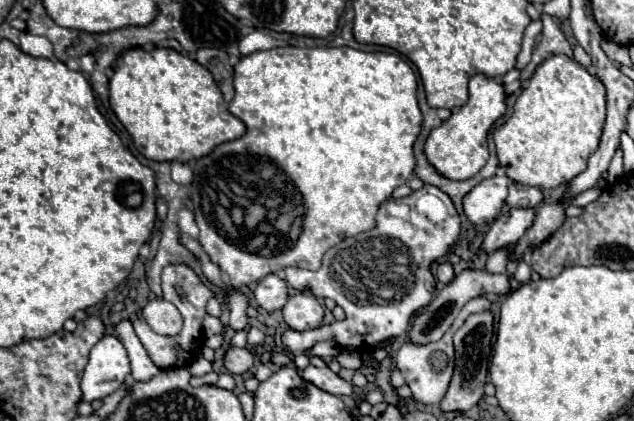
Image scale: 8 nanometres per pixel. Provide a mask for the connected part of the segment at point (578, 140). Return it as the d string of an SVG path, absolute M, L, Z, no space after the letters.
M552 55L536 69L516 99L512 117L494 131L498 161L516 183L540 189L562 187L586 169L588 157L600 145L604 117L606 93L602 81L568 55Z

